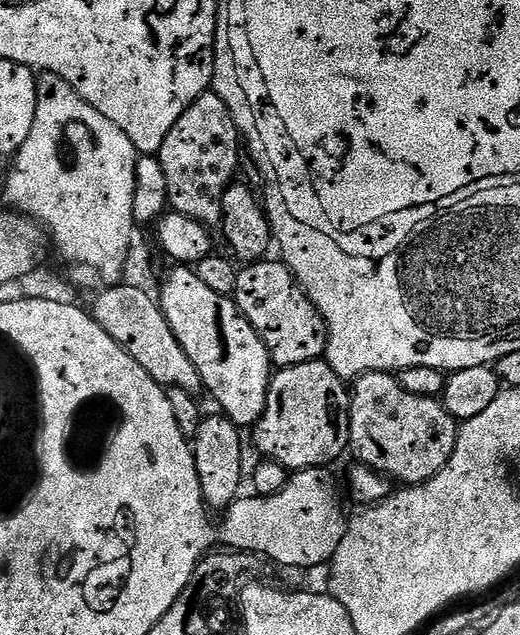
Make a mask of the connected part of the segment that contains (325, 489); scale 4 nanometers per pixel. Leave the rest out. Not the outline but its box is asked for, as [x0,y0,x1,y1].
[219,468,348,569]

